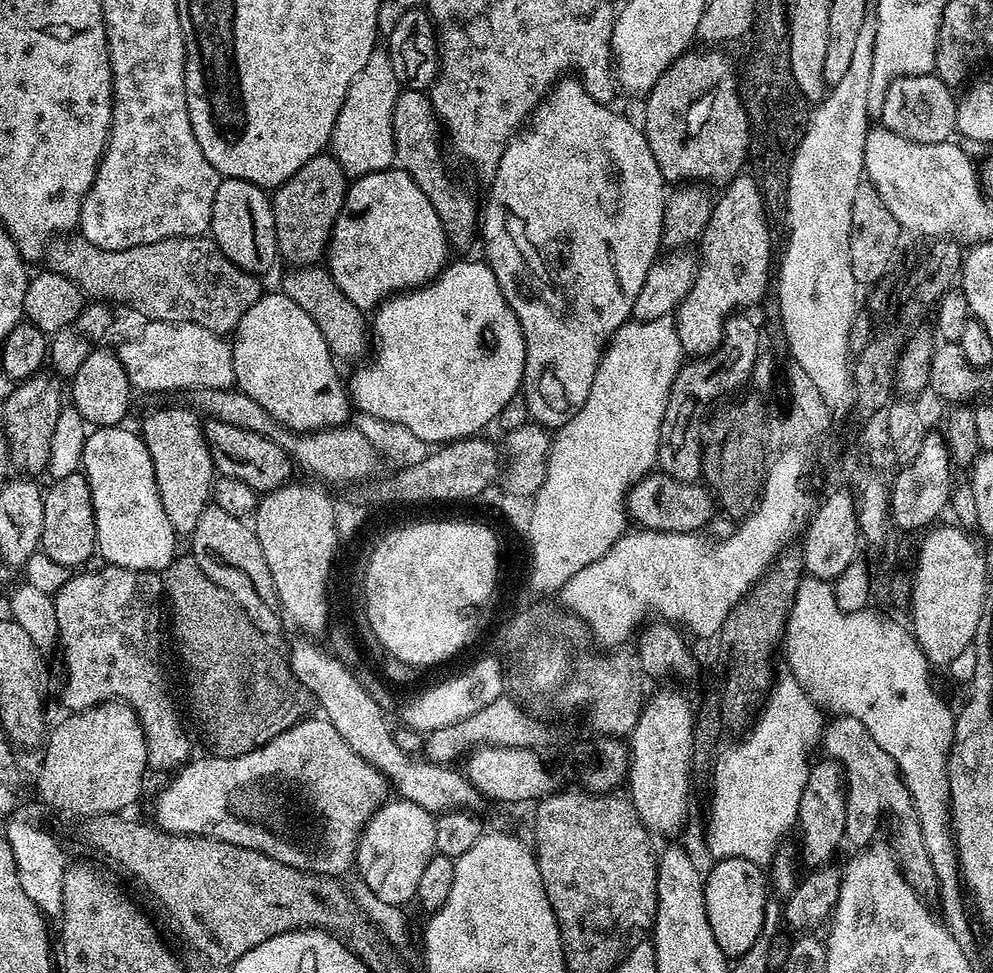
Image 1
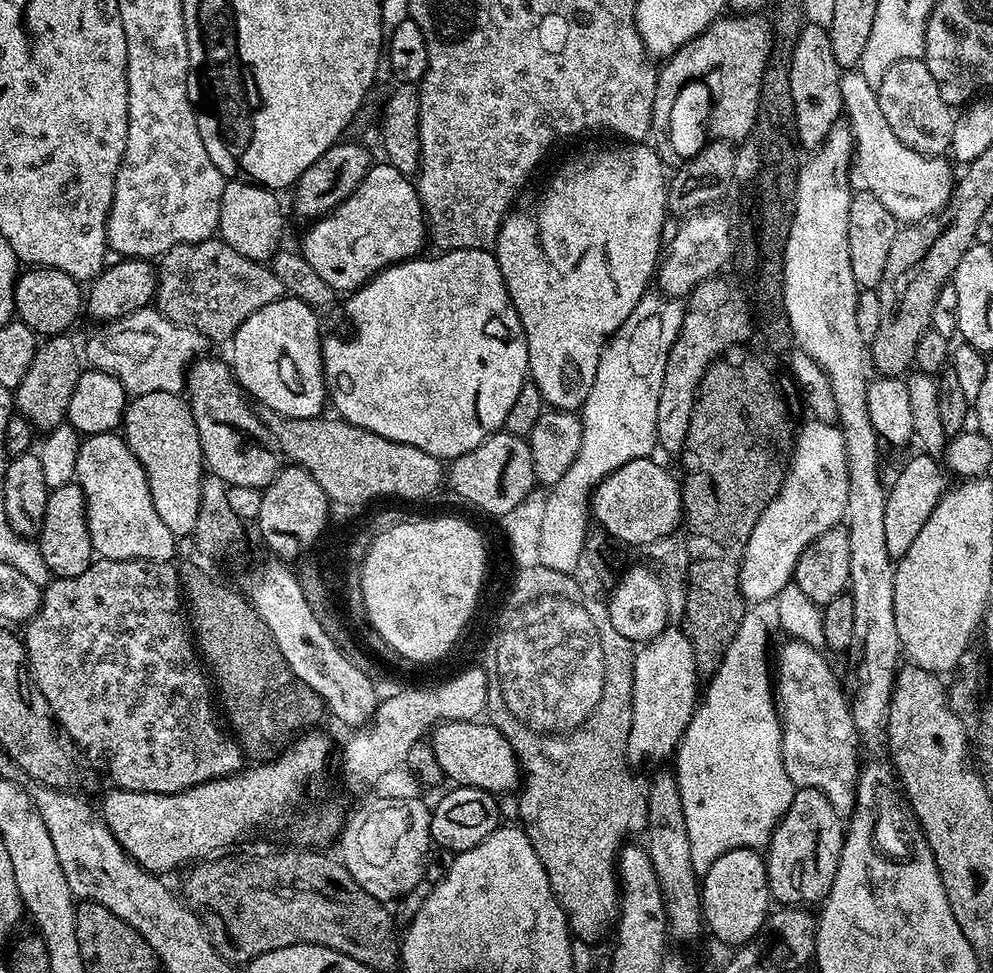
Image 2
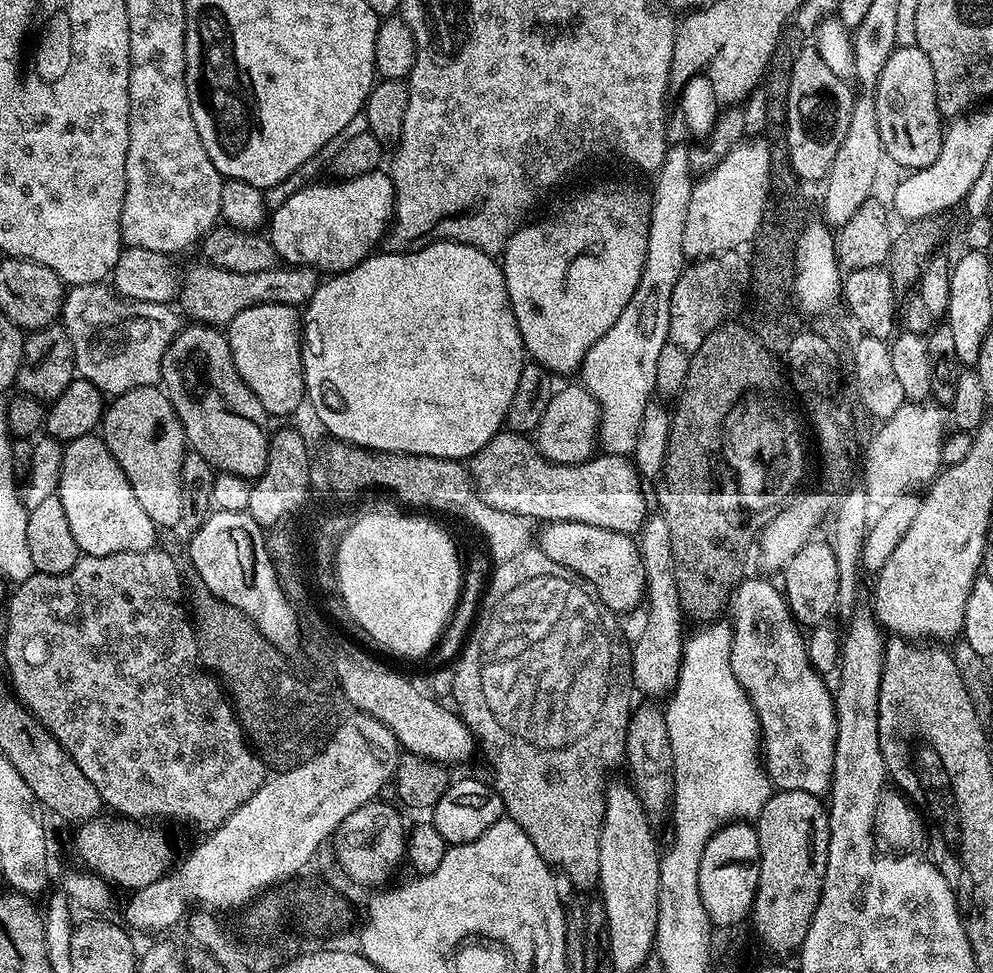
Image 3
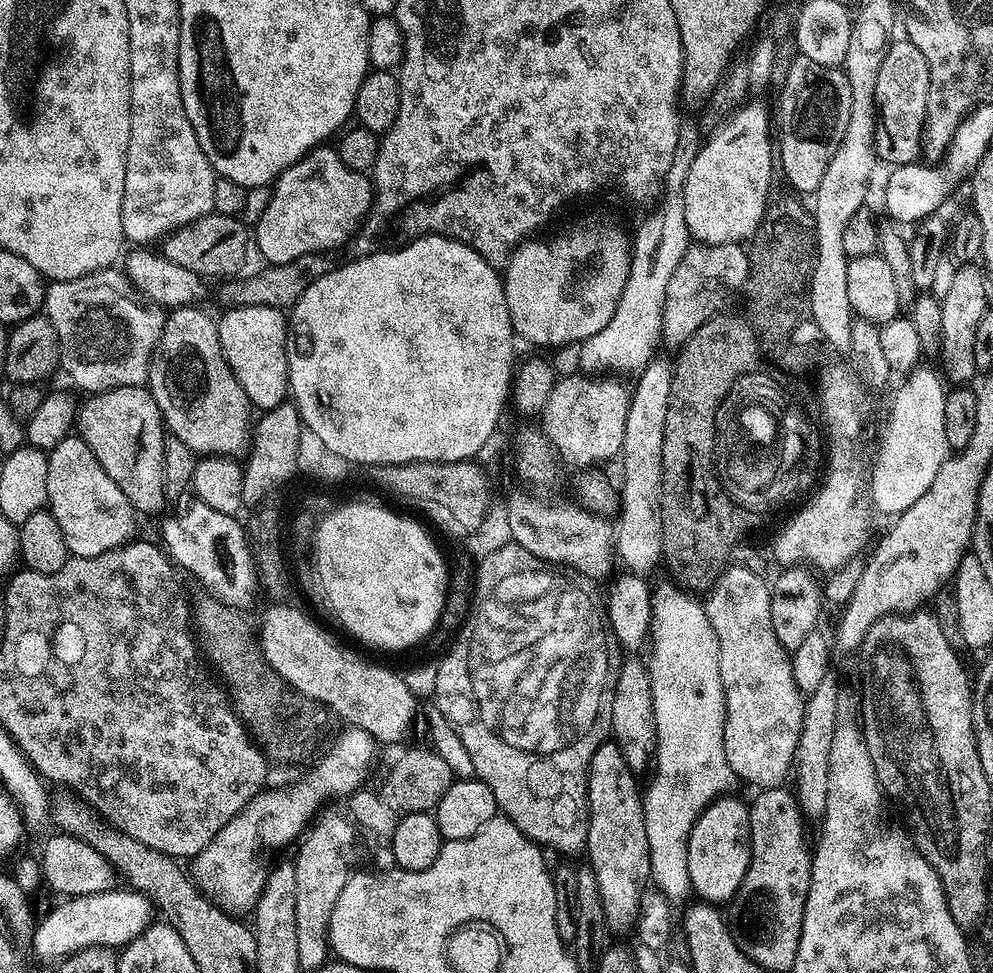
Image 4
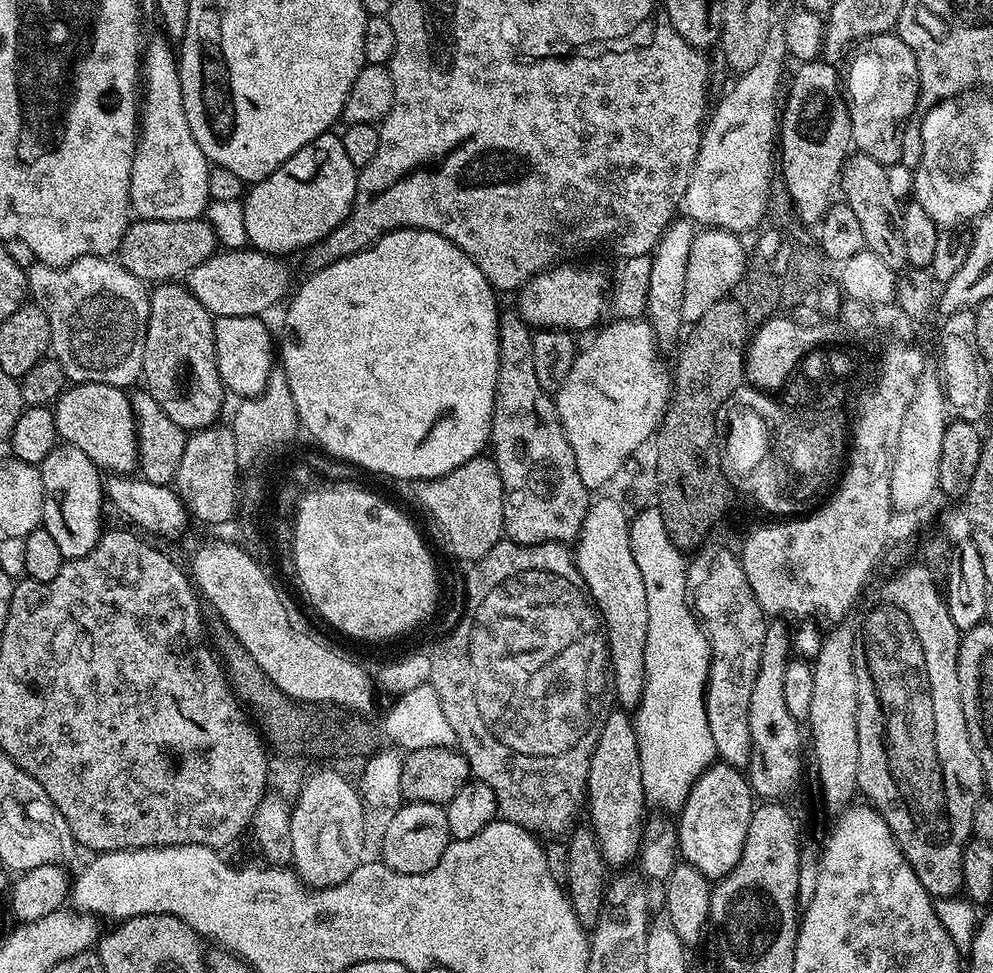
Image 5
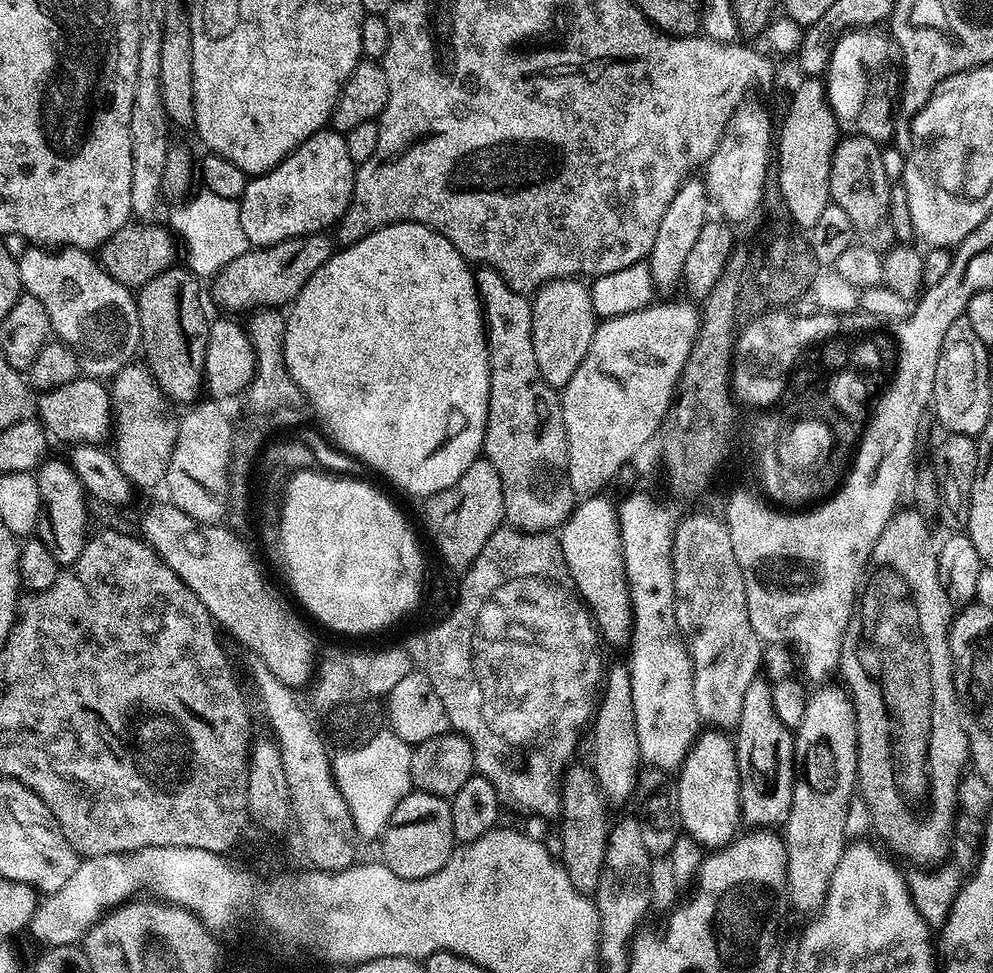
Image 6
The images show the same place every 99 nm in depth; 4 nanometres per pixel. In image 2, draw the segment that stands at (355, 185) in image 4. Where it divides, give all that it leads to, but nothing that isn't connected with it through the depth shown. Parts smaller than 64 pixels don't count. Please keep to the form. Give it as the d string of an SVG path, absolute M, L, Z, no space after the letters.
M387 162L373 163L372 169L366 174L366 178L362 178L362 182L350 194L350 198L346 198L332 211L327 212L324 216L319 217L307 225L308 233L304 236L304 241L298 245L300 255L306 258L306 262L310 262L310 266L318 274L318 278L322 278L322 282L326 282L326 286L330 286L338 294L351 294L357 288L361 288L366 281L379 274L384 268L388 268L392 264L401 264L403 260L411 260L419 257L426 248L426 221L424 218L424 207L420 202L420 195L416 193L416 185L405 173L399 172L393 164Z

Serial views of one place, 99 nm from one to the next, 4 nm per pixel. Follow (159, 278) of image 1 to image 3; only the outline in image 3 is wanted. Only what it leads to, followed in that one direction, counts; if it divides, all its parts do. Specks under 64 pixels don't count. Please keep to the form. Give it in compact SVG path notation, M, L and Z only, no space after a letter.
M199 262L189 272L183 273L180 282L179 307L189 321L213 326L227 326L242 310L259 304L307 305L308 299L316 293L322 276L315 268L307 266L277 266L270 270L258 270L242 274L234 270L219 268L207 262Z

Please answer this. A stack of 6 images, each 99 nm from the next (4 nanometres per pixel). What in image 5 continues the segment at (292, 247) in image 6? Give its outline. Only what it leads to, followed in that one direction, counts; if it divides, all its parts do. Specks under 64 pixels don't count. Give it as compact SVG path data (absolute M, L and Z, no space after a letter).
M251 246L220 250L188 272L186 287L213 317L263 317L264 312L270 311L280 299L283 301L293 287L292 268L286 261L278 256L269 256L267 252L257 252Z

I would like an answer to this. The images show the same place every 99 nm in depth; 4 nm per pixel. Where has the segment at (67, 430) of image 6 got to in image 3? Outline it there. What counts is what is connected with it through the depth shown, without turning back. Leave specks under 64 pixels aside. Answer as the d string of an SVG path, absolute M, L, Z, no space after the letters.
M138 386L115 397L105 407L104 418L100 421L98 429L104 445L110 450L110 454L122 468L122 474L130 482L130 490L134 490L134 498L138 498L138 506L150 514L150 518L156 523L157 529L172 528L183 516L186 516L182 494L182 464L186 451L186 441L182 422L178 422L178 414L160 386Z

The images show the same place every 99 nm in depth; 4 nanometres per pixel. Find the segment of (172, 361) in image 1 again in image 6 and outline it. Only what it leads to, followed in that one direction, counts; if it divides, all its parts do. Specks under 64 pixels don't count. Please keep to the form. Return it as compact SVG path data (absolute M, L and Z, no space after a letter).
M28 246L25 249L24 253L19 253L16 261L20 287L27 295L38 298L42 306L46 306L55 339L71 348L76 355L79 371L88 378L112 378L125 365L133 363L137 357L136 352L138 354L141 351L140 319L133 289L110 278L108 272L94 259L91 251L66 247L49 250L44 246Z

